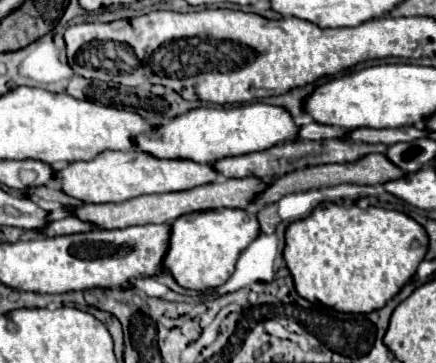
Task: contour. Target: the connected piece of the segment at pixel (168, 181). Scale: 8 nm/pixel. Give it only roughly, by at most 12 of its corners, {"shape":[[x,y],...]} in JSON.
{"shape":[[110,152],[58,172],[88,204],[190,190],[210,164]]}

